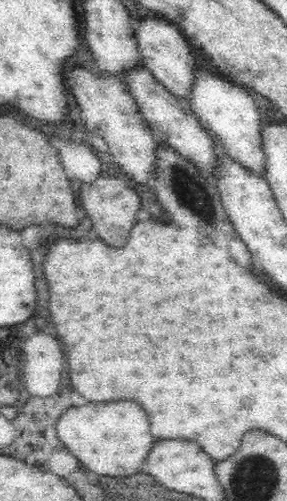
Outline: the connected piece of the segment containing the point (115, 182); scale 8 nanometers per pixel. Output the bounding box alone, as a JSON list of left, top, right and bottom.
[78,176,138,247]

